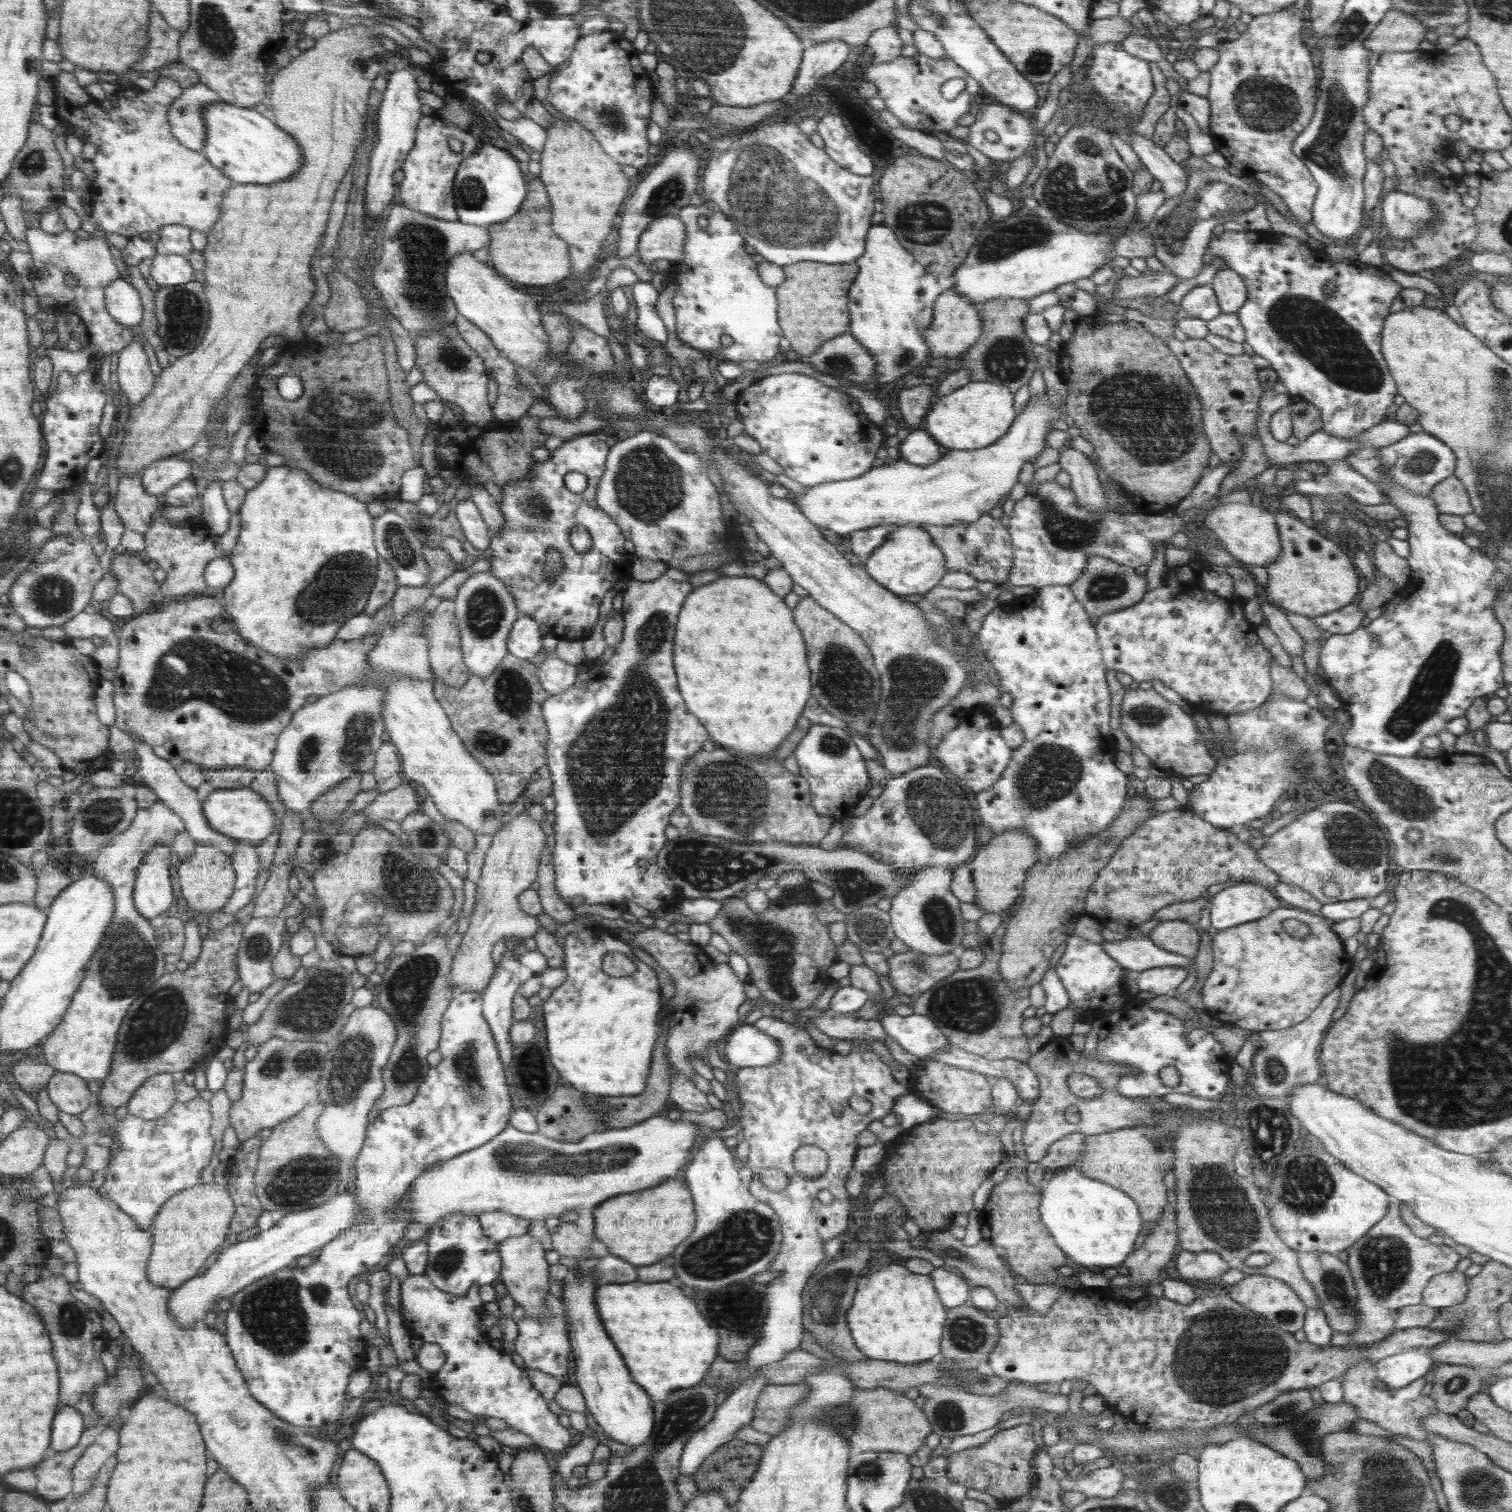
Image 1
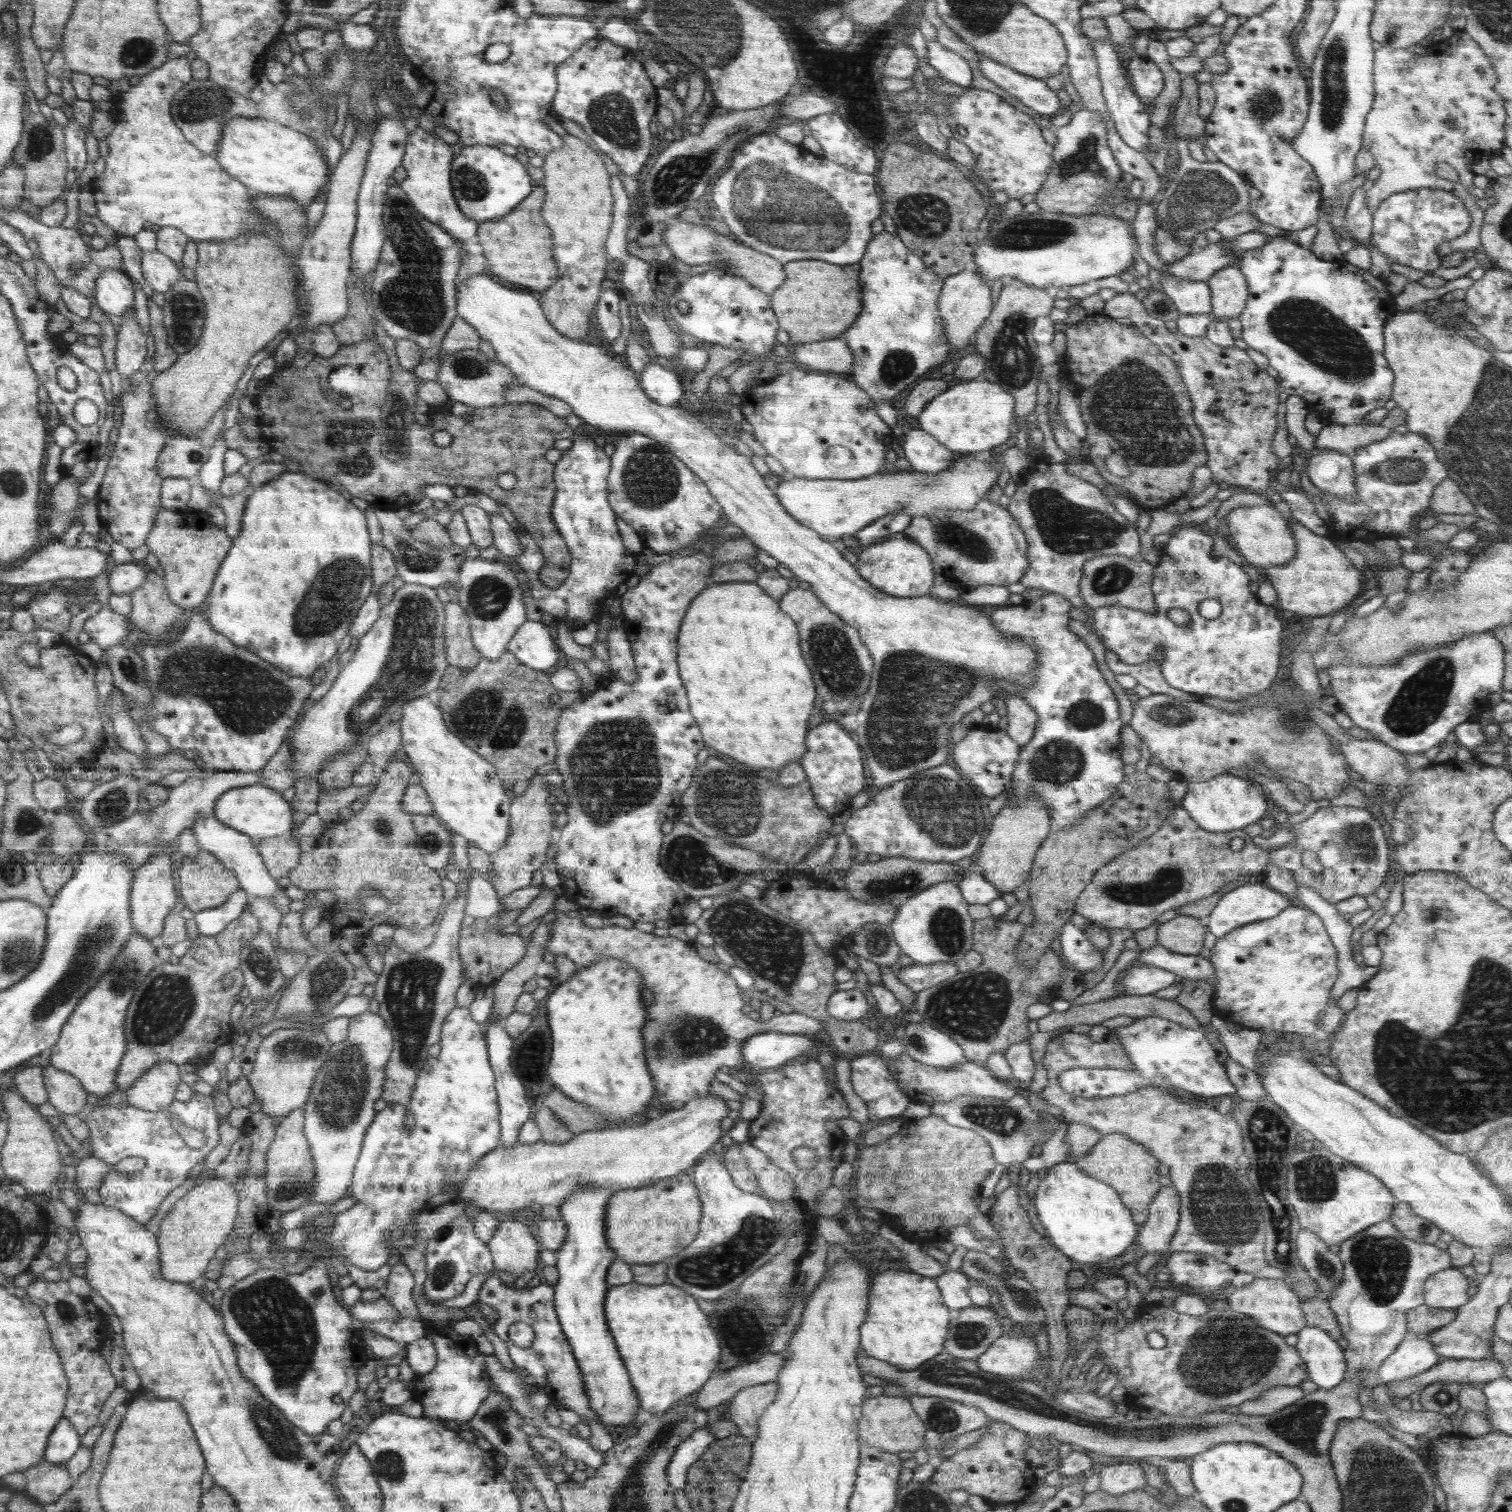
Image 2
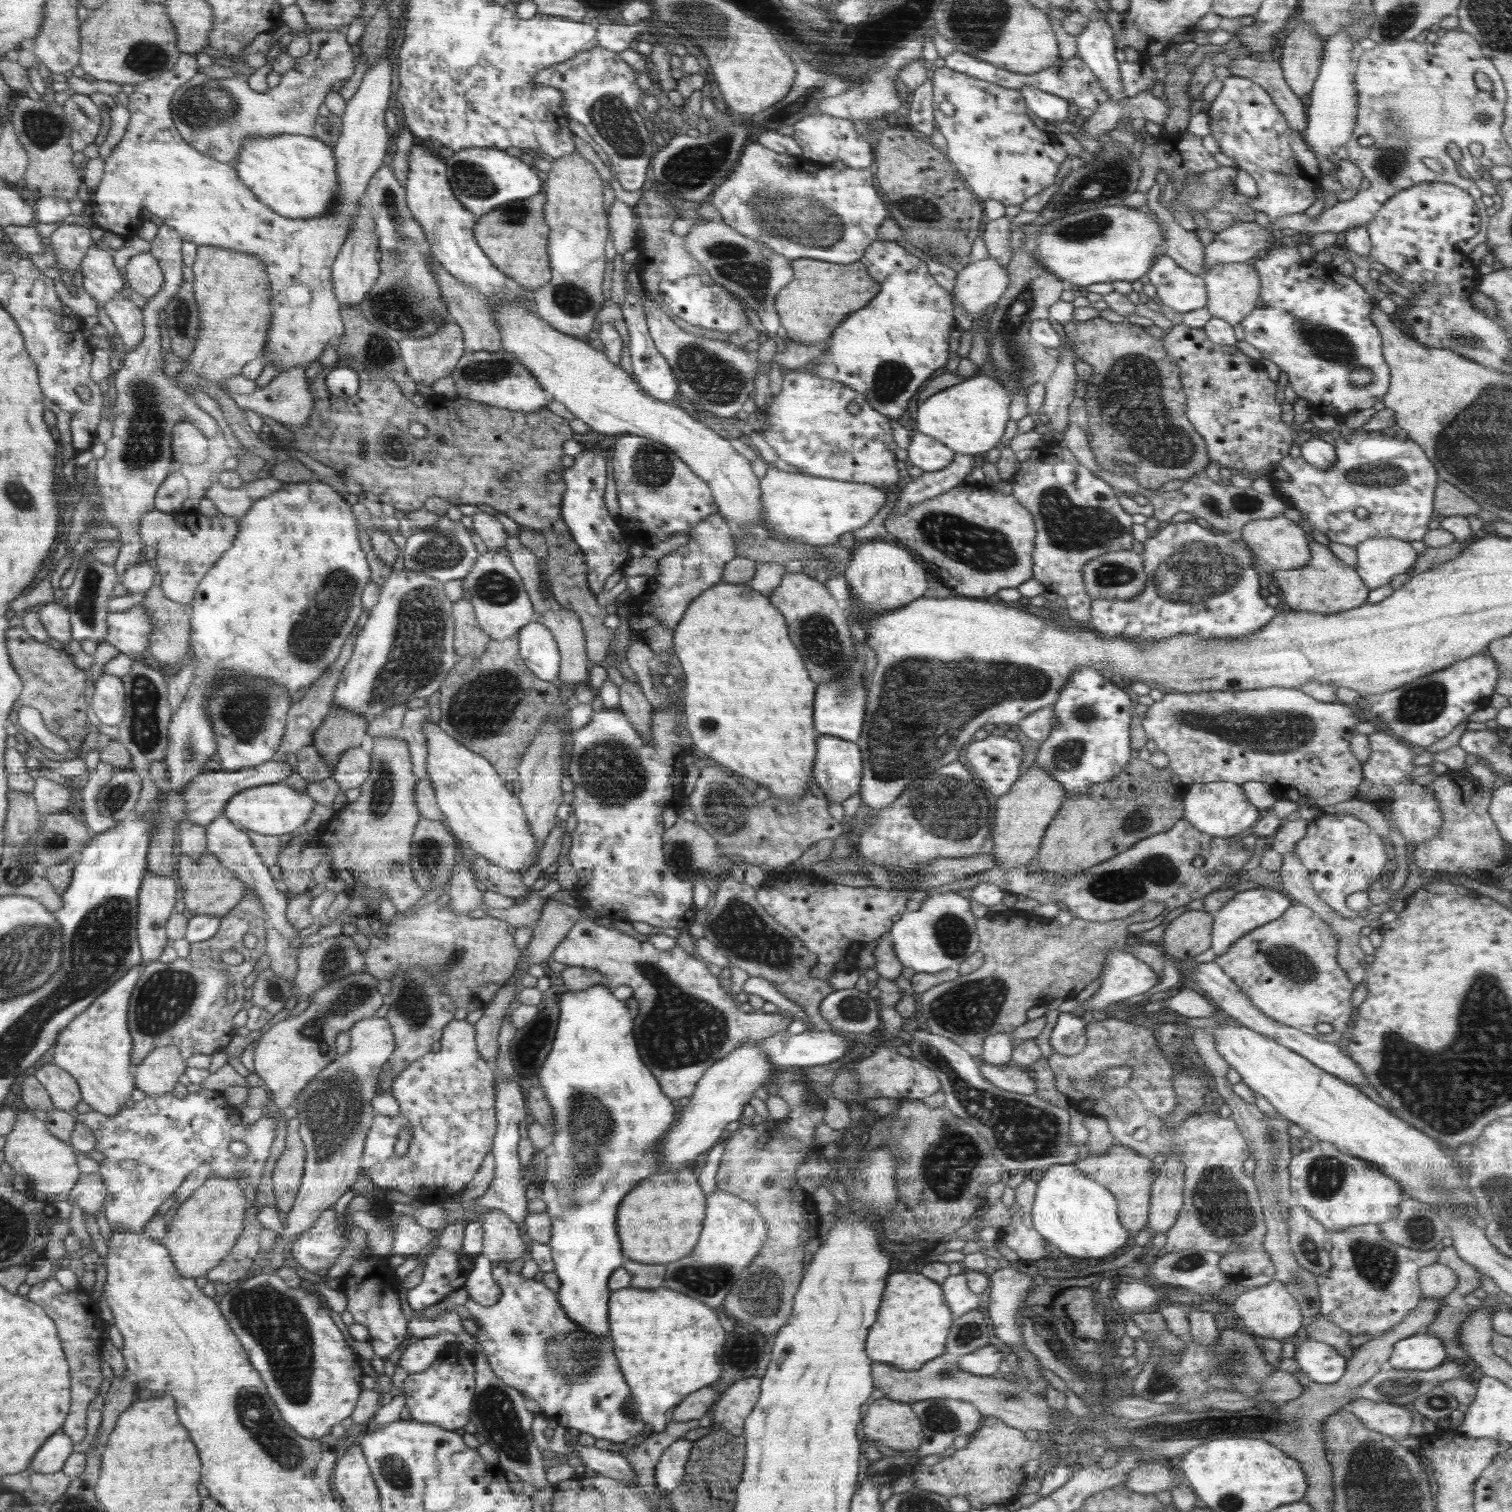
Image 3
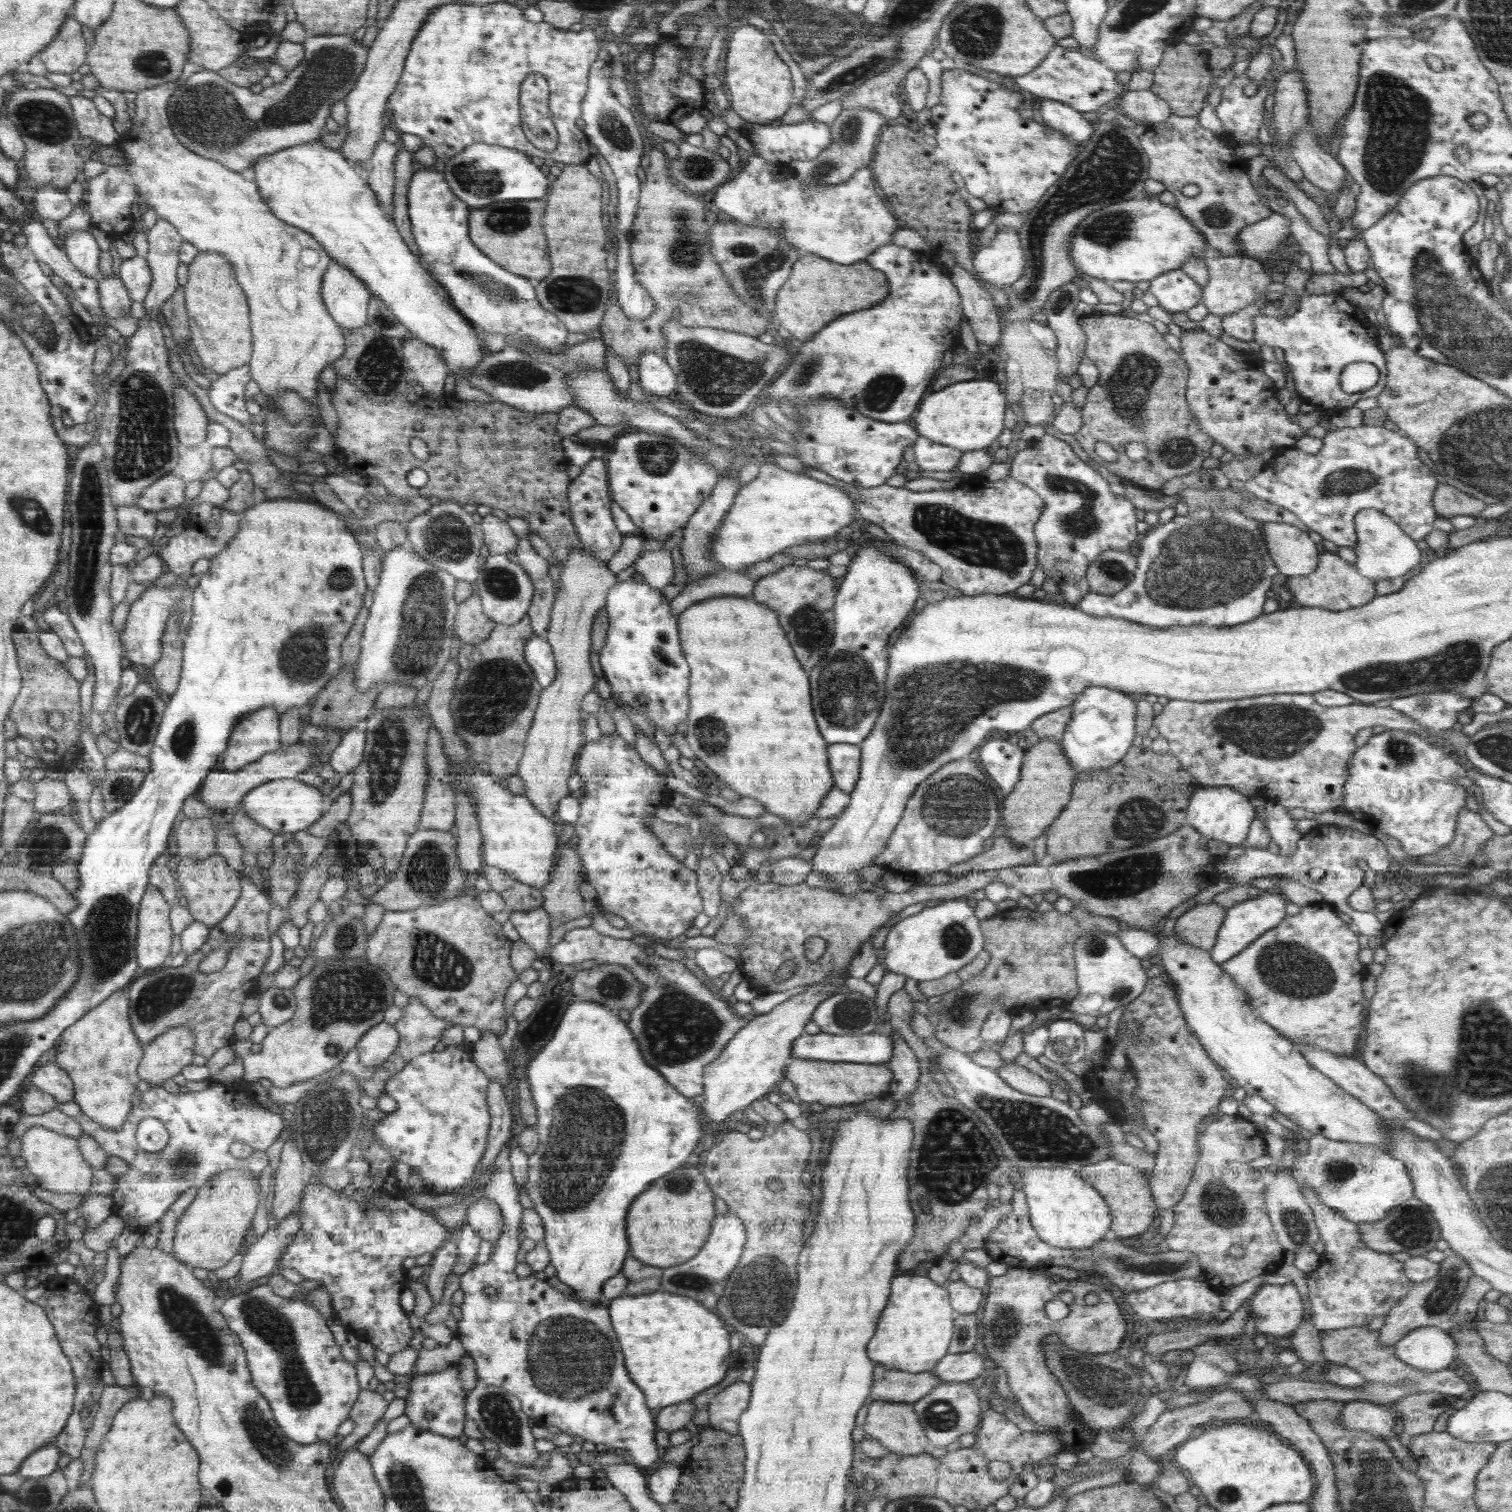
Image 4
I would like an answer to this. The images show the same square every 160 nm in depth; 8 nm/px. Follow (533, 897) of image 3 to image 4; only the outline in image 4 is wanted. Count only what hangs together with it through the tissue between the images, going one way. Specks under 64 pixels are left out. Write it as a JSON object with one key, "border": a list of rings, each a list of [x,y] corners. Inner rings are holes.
{"border":[[[541,906],[527,911],[511,911],[509,920],[537,956],[549,946],[551,917]]]}

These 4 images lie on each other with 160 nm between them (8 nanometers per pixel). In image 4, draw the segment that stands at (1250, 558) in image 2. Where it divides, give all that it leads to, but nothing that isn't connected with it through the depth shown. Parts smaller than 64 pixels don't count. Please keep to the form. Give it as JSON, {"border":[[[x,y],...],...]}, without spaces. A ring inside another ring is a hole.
{"border":[[[1282,523],[1262,526],[1265,543],[1276,568],[1286,577],[1310,574],[1318,564],[1316,543],[1308,533]]]}

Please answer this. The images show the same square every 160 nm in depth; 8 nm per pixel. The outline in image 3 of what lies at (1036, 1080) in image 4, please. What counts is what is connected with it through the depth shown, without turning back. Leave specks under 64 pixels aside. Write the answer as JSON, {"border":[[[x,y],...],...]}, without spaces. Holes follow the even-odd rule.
{"border":[[[981,1062],[979,1071],[986,1080],[998,1088],[1018,1094],[1035,1094],[1033,1073],[1013,1063],[998,1065]]]}

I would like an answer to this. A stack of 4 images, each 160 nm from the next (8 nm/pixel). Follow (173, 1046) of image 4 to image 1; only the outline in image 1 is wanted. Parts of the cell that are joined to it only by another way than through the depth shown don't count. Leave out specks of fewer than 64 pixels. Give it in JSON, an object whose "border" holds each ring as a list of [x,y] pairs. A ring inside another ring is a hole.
{"border":[[[164,1072],[150,1077],[126,1104],[128,1112],[138,1118],[156,1120],[164,1117],[174,1105],[174,1078]]]}

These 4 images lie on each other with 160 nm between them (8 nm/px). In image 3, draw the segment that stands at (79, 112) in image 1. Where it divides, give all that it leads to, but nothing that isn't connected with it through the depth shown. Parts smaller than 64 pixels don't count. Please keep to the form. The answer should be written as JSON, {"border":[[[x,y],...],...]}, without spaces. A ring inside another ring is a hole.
{"border":[[[388,50],[385,53],[387,58],[377,60],[373,66],[368,67],[358,90],[347,102],[345,111],[340,116],[343,120],[342,132],[333,146],[340,179],[340,197],[337,198],[337,204],[325,216],[305,219],[286,218],[285,215],[278,214],[261,199],[256,200],[257,195],[250,192],[249,187],[241,181],[238,171],[231,164],[218,162],[210,155],[198,152],[197,148],[190,146],[181,137],[173,123],[170,105],[178,88],[192,80],[198,72],[196,56],[188,53],[181,53],[174,68],[134,86],[134,91],[128,95],[127,108],[130,112],[130,122],[120,142],[105,158],[104,174],[91,195],[88,212],[94,224],[126,240],[135,238],[139,230],[143,230],[143,223],[151,213],[160,217],[162,224],[174,227],[184,241],[194,242],[199,247],[222,246],[228,250],[256,254],[264,262],[266,274],[270,274],[270,288],[272,288],[270,306],[274,306],[274,326],[270,326],[270,338],[267,338],[266,355],[263,354],[262,360],[266,365],[274,361],[274,364],[278,365],[276,366],[278,376],[294,366],[306,370],[311,362],[318,360],[328,343],[337,343],[338,338],[344,334],[345,328],[340,316],[341,304],[338,303],[333,287],[333,265],[341,253],[342,246],[345,245],[349,222],[355,210],[361,205],[359,201],[364,200],[369,182],[381,168],[388,148],[388,130],[384,124],[384,112],[388,106],[388,98],[392,94],[392,85],[396,83],[397,57],[392,54],[393,51]]]}

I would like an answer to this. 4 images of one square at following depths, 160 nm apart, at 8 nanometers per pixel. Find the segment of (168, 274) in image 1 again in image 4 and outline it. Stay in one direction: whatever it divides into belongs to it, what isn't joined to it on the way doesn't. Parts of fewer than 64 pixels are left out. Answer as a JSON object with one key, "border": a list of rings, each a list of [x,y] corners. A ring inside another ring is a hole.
{"border":[[[136,256],[122,262],[119,277],[127,288],[130,302],[143,303],[148,297],[153,282],[152,271],[148,268],[146,257]]]}

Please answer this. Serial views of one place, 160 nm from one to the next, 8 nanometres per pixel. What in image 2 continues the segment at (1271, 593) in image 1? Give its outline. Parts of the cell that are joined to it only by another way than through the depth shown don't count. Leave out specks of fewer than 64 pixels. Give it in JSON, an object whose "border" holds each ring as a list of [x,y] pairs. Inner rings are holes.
{"border":[[[1118,293],[1105,302],[1104,314],[1108,318],[1128,318],[1131,324],[1153,342],[1166,357],[1175,362],[1180,377],[1187,388],[1189,400],[1193,404],[1193,418],[1201,435],[1205,438],[1208,468],[1213,472],[1211,483],[1226,482],[1231,487],[1265,494],[1269,497],[1274,487],[1274,476],[1281,460],[1273,453],[1273,436],[1277,430],[1278,378],[1270,370],[1260,370],[1250,359],[1246,350],[1239,347],[1223,347],[1210,342],[1205,336],[1184,336],[1172,333],[1168,325],[1149,314],[1140,300],[1132,293]],[[1292,518],[1287,522],[1296,541],[1296,554],[1284,564],[1263,570],[1276,590],[1276,602],[1279,602],[1280,608],[1290,610],[1300,617],[1317,617],[1340,611],[1359,594],[1362,573],[1334,545],[1330,535],[1320,536]]]}

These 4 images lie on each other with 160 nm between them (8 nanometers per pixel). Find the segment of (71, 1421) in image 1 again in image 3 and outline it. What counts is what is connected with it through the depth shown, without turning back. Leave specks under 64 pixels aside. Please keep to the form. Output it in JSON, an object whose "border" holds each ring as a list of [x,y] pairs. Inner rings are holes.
{"border":[[[64,1432],[54,1434],[46,1446],[38,1452],[38,1458],[33,1458],[30,1468],[32,1473],[56,1473],[62,1471],[66,1459],[73,1453],[72,1439]]]}

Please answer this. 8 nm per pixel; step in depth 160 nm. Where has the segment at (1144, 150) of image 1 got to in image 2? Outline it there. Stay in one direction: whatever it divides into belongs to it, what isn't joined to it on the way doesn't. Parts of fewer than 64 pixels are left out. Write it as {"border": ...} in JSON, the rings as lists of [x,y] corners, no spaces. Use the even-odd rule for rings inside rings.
{"border":[[[1112,40],[1091,43],[1094,54],[1098,59],[1102,94],[1105,96],[1104,100],[1106,101],[1108,112],[1115,122],[1116,130],[1120,138],[1122,138],[1130,148],[1142,153],[1143,150],[1148,148],[1151,144],[1148,139],[1148,128],[1150,128],[1151,125],[1149,116],[1151,112],[1147,102],[1143,101],[1136,94],[1127,77],[1126,70],[1120,67],[1120,58],[1118,58],[1116,44]]]}

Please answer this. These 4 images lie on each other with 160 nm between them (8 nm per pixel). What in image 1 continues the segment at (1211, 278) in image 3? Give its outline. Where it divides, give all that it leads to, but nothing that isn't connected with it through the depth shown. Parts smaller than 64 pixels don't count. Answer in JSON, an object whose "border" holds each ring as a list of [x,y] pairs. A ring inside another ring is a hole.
{"border":[[[1224,267],[1220,269],[1210,283],[1221,313],[1238,313],[1238,310],[1247,303],[1247,288],[1244,279],[1234,270]]]}

